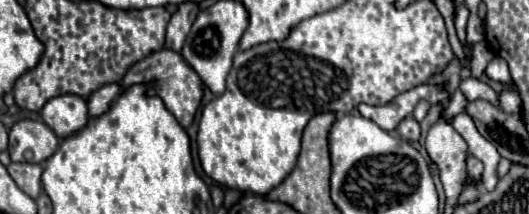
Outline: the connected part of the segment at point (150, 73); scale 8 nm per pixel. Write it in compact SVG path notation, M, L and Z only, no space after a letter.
M162 48L158 52L150 52L146 58L132 64L130 70L126 72L126 76L122 78L122 88L128 88L128 86L140 84L140 82L156 82L156 88L152 88L150 94L160 94L160 98L164 102L170 102L170 112L184 128L188 128L192 124L194 114L202 100L202 80L192 70L192 66L184 60L184 56L180 52Z

